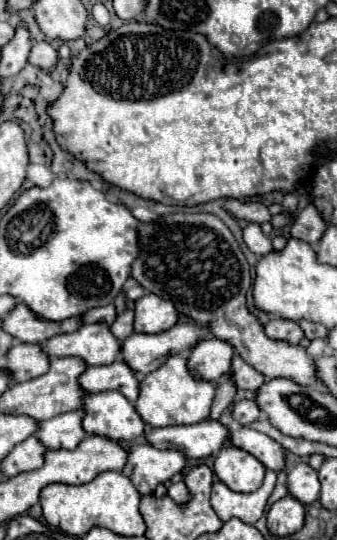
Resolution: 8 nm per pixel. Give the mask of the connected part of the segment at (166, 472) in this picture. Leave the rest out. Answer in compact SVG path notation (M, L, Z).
M131 445L127 447L127 463L121 469L133 485L145 493L151 493L159 483L169 481L177 471L183 471L185 455L179 451L159 451L151 445Z

